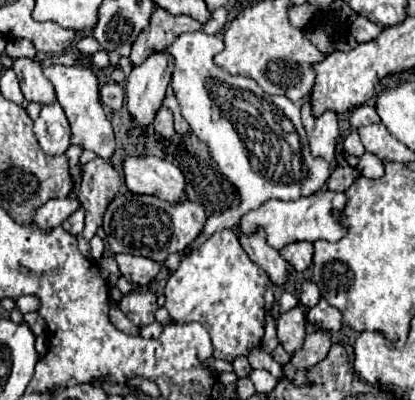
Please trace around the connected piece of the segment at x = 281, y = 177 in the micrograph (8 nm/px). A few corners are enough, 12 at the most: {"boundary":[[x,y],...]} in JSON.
{"boundary":[[223,40],[163,50],[193,134],[241,194],[183,258],[267,200],[315,194],[297,106],[213,62]]}

